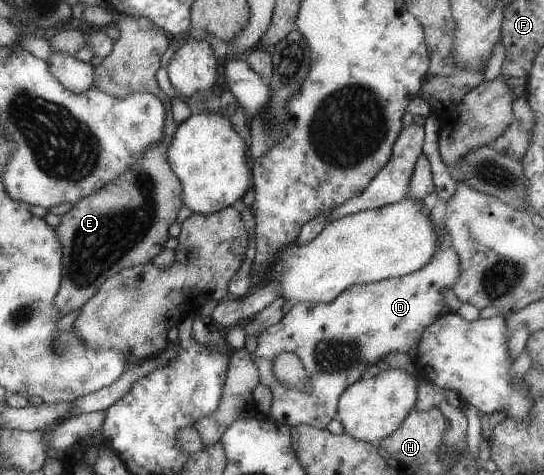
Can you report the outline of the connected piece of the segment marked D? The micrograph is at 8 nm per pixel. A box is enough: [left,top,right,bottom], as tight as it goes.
[253,223,459,430]

